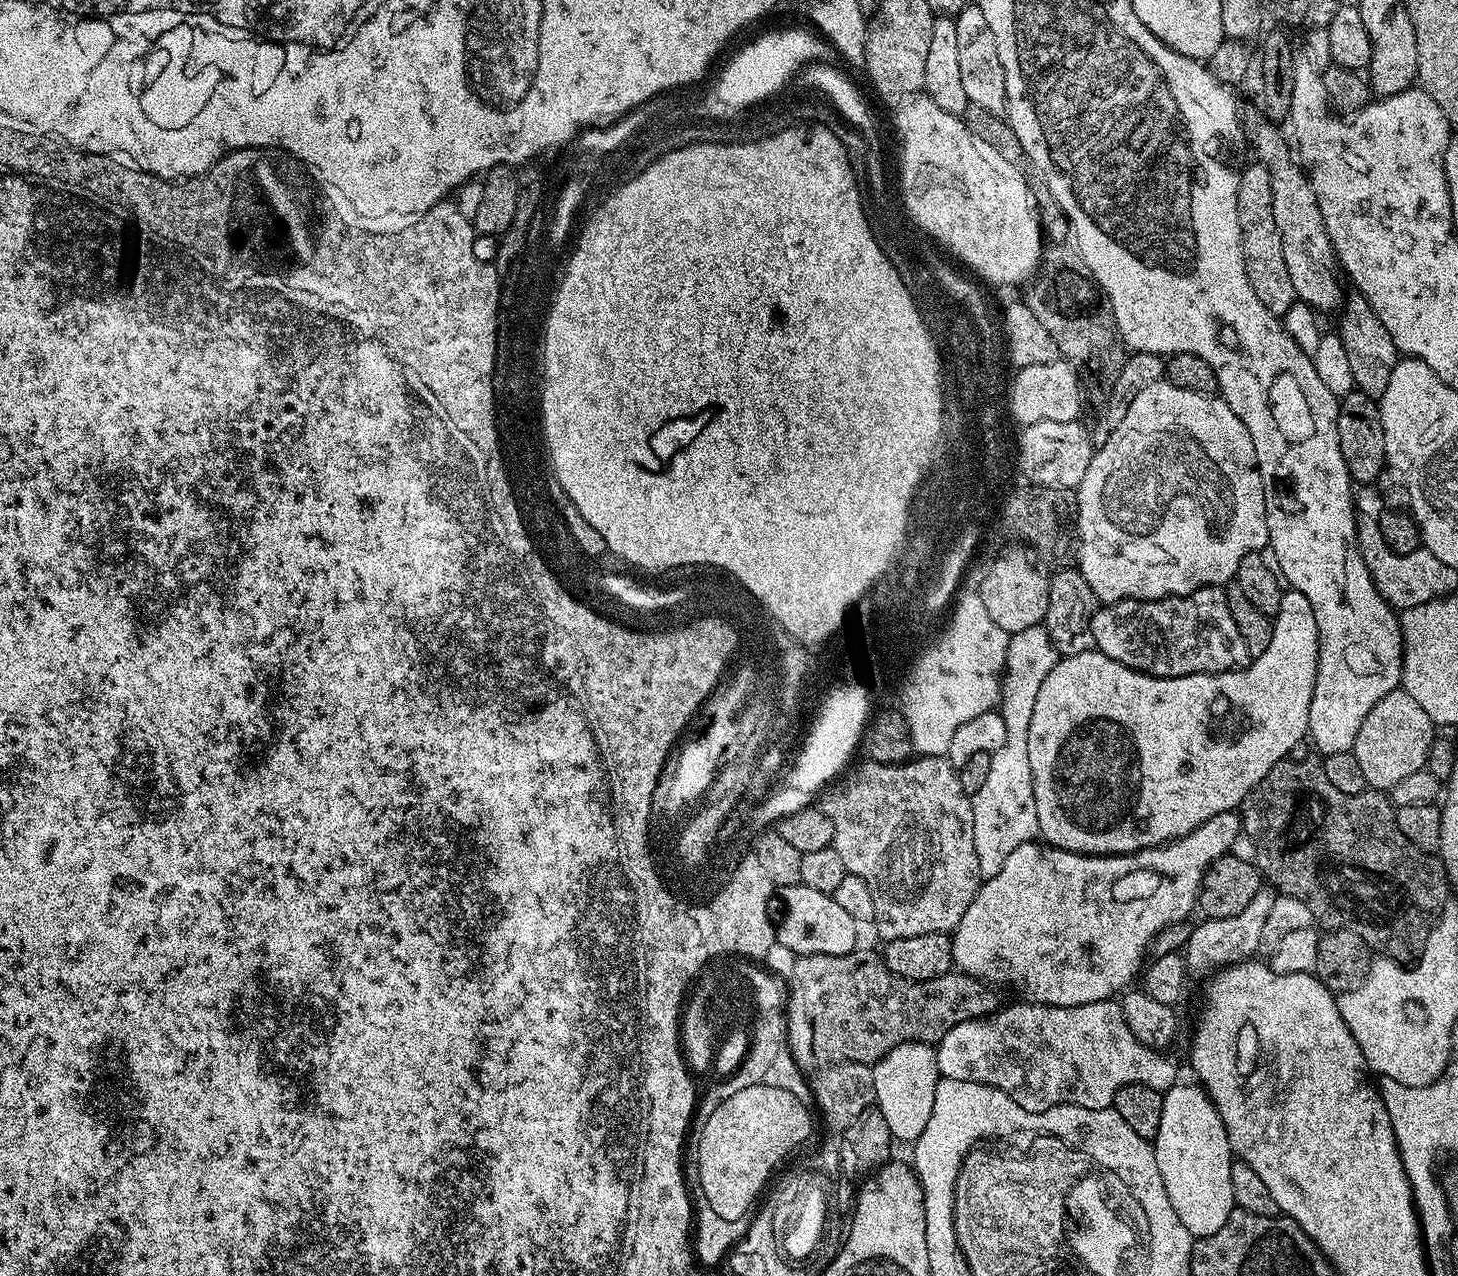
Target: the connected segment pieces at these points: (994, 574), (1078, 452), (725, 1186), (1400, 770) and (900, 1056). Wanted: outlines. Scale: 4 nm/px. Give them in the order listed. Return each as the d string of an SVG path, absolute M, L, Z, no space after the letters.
M1017 552L1009 553L1004 560L998 558L997 563L987 566L984 581L978 584L978 590L982 594L982 602L985 603L990 618L994 618L998 626L1002 626L1002 630L1011 634L1030 630L1030 626L1044 623L1044 615L1050 602L1049 577L1043 576L1040 570L1036 564L1029 567L1028 561Z
M1080 420L1070 422L1034 422L1025 424L1018 435L1023 439L1023 461L1030 476L1036 477L1036 484L1044 488L1080 487L1082 477L1086 475L1086 466L1090 466L1094 443L1088 437Z
M765 1083L746 1086L746 1090L738 1090L738 1094L730 1094L726 1102L717 1104L714 1114L706 1118L706 1126L698 1129L700 1141L696 1144L696 1172L700 1175L699 1195L710 1202L711 1208L721 1218L742 1220L753 1211L752 1203L761 1199L760 1191L765 1187L764 1192L773 1179L772 1171L811 1134L812 1116L808 1111L809 1105L798 1102L791 1092Z
M1397 690L1386 694L1386 698L1379 700L1370 714L1362 718L1352 753L1358 758L1358 767L1362 769L1369 789L1391 790L1402 782L1402 778L1426 767L1433 739L1434 725L1430 714L1426 714L1410 694Z
M903 1044L894 1046L878 1063L871 1065L874 1078L874 1104L879 1108L886 1126L890 1126L893 1141L915 1142L926 1130L934 1110L934 1092L941 1080L938 1058L931 1044Z

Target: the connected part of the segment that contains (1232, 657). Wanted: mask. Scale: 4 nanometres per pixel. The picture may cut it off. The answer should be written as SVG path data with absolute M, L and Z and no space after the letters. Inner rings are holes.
M1220 586L1200 588L1185 596L1167 596L1161 600L1119 600L1116 604L1097 607L1096 613L1092 616L1092 633L1096 643L1095 651L1106 654L1106 658L1114 658L1114 662L1127 668L1133 668L1135 672L1144 672L1148 676L1157 676L1158 678L1178 678L1179 676L1206 674L1207 672L1231 672L1244 668L1250 659L1246 650L1246 642L1242 642L1242 634L1234 622L1234 614L1230 614L1227 591Z

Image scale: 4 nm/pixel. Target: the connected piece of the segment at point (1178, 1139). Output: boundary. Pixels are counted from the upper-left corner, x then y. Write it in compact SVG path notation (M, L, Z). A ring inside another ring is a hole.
M1177 1082L1164 1093L1162 1126L1158 1126L1154 1147L1170 1206L1182 1218L1182 1226L1190 1230L1192 1237L1199 1238L1222 1230L1236 1208L1234 1186L1230 1186L1234 1153L1226 1126L1208 1093L1199 1083L1191 1083Z

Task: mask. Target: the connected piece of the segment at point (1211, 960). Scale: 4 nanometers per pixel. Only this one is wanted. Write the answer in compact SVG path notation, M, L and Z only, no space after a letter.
M1262 886L1258 894L1254 894L1250 906L1242 910L1242 914L1234 914L1230 918L1201 919L1201 924L1189 931L1186 945L1186 959L1188 967L1193 973L1204 972L1207 968L1238 964L1242 960L1255 957L1262 942L1262 929L1266 917L1274 906L1277 893L1271 887Z

